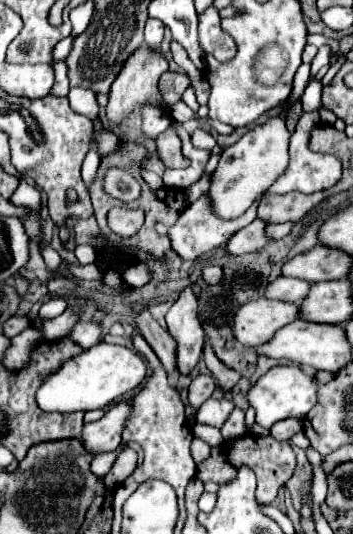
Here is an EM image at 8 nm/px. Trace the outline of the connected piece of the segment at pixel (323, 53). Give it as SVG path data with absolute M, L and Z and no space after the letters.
M323 46L323 48L319 48L317 56L315 56L313 62L311 62L311 76L309 76L309 80L313 80L313 78L317 76L317 72L319 72L319 68L325 66L327 62L329 62L329 48Z

